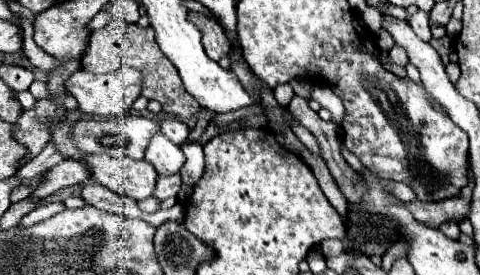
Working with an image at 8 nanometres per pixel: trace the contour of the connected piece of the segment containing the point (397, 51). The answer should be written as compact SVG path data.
M394 45L394 47L388 51L388 55L390 55L390 61L392 61L394 65L405 67L408 62L407 53L400 45Z

